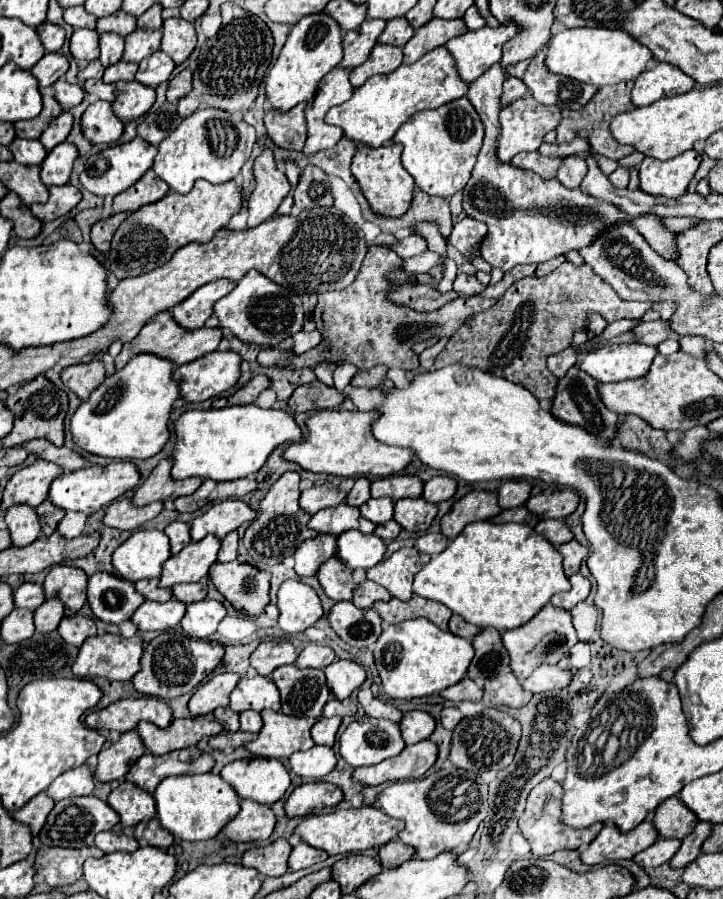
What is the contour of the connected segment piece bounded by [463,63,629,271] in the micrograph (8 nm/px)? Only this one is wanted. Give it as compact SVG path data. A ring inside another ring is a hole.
M497 63L495 67L485 71L477 81L473 81L471 87L469 87L469 93L467 93L467 97L471 99L471 103L475 105L475 109L479 111L479 115L483 119L485 139L483 139L483 147L479 151L477 165L471 173L469 183L465 185L465 191L463 191L463 209L469 217L485 221L487 227L489 227L489 237L481 245L481 257L491 267L499 267L501 271L509 271L515 265L541 263L541 261L547 261L555 255L565 255L571 249L585 247L587 243L591 243L591 239L595 239L595 235L599 235L601 231L605 231L607 227L611 227L617 221L627 221L629 217L623 215L611 203L603 203L603 201L599 201L591 195L583 195L579 189L567 189L557 179L545 181L539 175L535 175L533 171L519 169L513 163L501 163L495 157L497 155L497 137L499 137L499 131L501 131L499 113L501 113L503 81L505 81L505 73L503 73L501 65Z

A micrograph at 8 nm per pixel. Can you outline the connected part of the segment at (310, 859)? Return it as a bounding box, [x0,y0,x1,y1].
[289,841,329,871]

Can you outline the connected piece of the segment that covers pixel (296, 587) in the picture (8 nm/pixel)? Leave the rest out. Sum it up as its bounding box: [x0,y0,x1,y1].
[277,581,321,633]

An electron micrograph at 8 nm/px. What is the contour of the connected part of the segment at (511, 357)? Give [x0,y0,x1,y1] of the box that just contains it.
[433,261,677,399]

